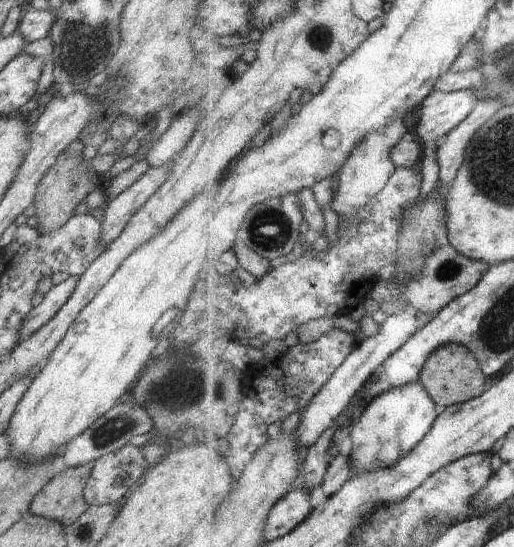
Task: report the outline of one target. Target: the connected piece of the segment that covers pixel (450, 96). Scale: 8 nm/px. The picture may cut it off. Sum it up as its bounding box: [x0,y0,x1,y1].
[415,89,479,203]

